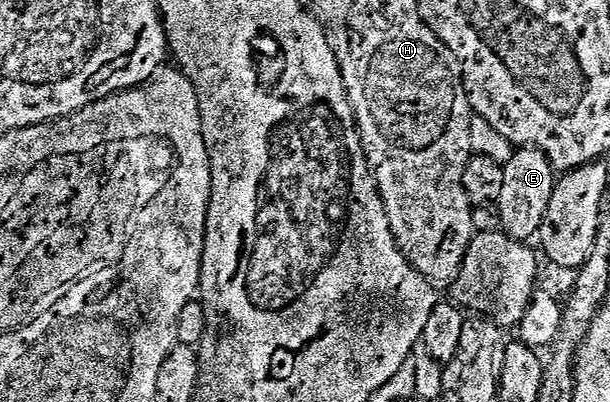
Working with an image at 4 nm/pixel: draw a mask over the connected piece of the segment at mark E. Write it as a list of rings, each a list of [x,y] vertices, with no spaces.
[[[523,145],[515,156],[510,156],[507,172],[509,185],[505,185],[505,197],[501,204],[503,210],[502,226],[518,239],[535,241],[542,236],[553,209],[553,197],[561,178],[561,164],[554,153],[542,145]]]

